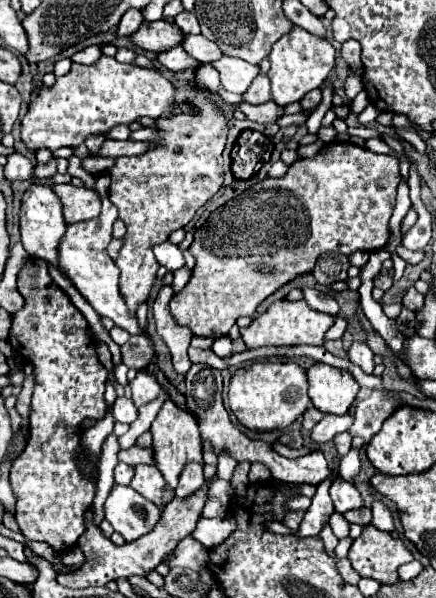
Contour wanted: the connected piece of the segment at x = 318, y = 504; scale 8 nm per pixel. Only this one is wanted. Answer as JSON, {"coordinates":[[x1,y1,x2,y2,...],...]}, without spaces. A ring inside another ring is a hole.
{"coordinates":[[327,478,326,482,318,484,316,496,312,498,312,506,306,510,304,520,300,524,300,530,298,530,298,536,300,538,318,536,320,530,326,526,328,518,332,516,334,504,330,502,330,494,328,494,328,488,330,488,332,480,333,478]]}

